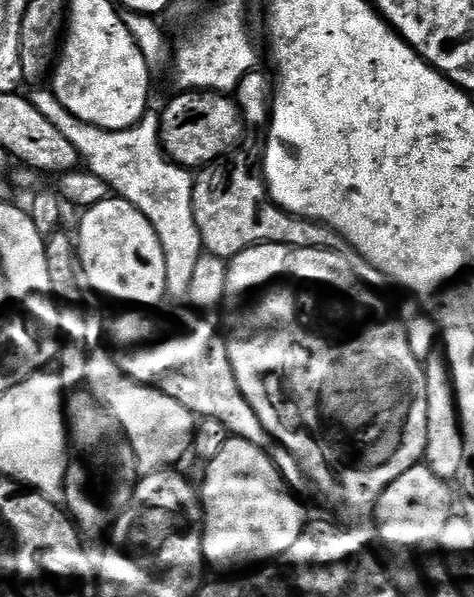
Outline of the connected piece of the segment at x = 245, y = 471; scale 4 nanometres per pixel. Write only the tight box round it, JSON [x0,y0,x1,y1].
[198,437,306,570]

